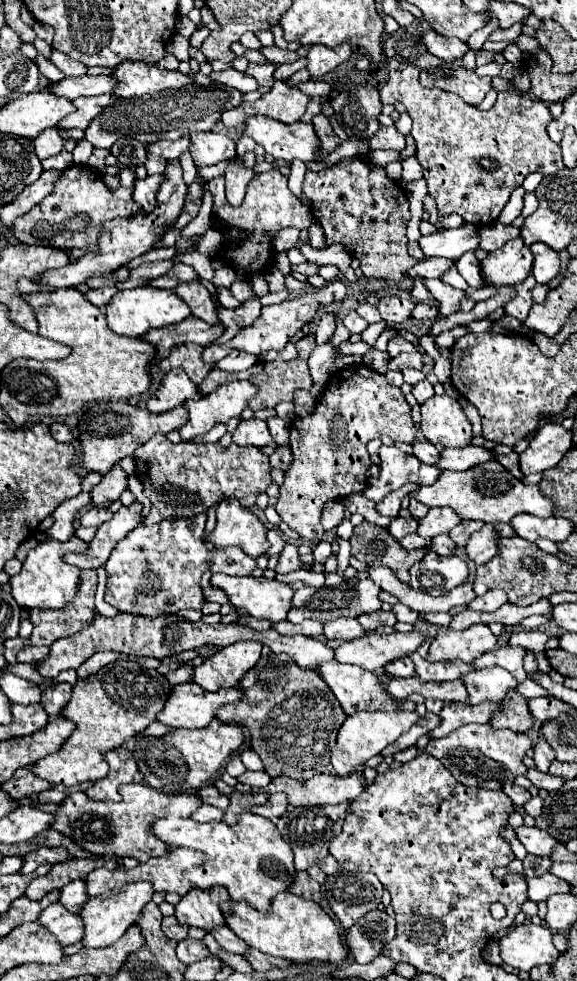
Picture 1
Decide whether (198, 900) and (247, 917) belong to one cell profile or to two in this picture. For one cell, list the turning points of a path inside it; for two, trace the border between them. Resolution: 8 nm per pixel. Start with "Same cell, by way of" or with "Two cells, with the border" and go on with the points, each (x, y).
Two cells, with the border (226, 926), (225, 917), (222, 913), (222, 910), (220, 909), (220, 905), (225, 902), (230, 902), (231, 900)

